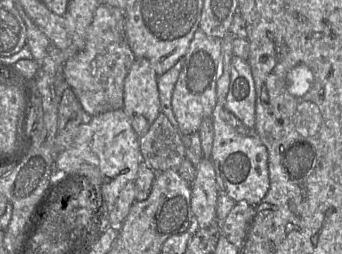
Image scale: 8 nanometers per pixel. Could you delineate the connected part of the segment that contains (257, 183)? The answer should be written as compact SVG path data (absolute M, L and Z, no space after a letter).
M230 35L220 40L222 51L221 74L217 80L217 102L212 113L214 141L210 159L215 168L220 193L225 193L236 203L246 201L254 206L265 197L270 187L268 152L253 131L251 135L242 136L222 118L230 84L231 60L234 56L232 38L234 37Z

